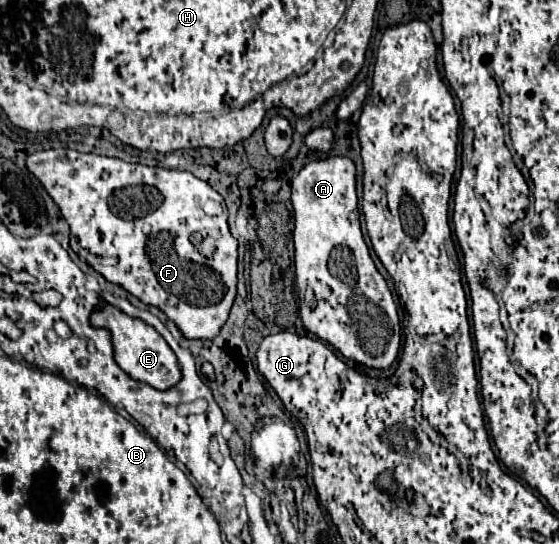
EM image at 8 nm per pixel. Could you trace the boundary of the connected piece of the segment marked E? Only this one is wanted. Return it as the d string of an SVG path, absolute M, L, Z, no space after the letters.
M101 304L101 308L93 312L91 324L105 326L111 330L115 360L133 380L145 382L157 390L169 390L181 380L181 368L177 362L177 356L169 348L169 344L157 334L155 328L151 328L145 322L139 322L137 318L131 318L131 316L115 310L113 306L107 306L107 304Z

